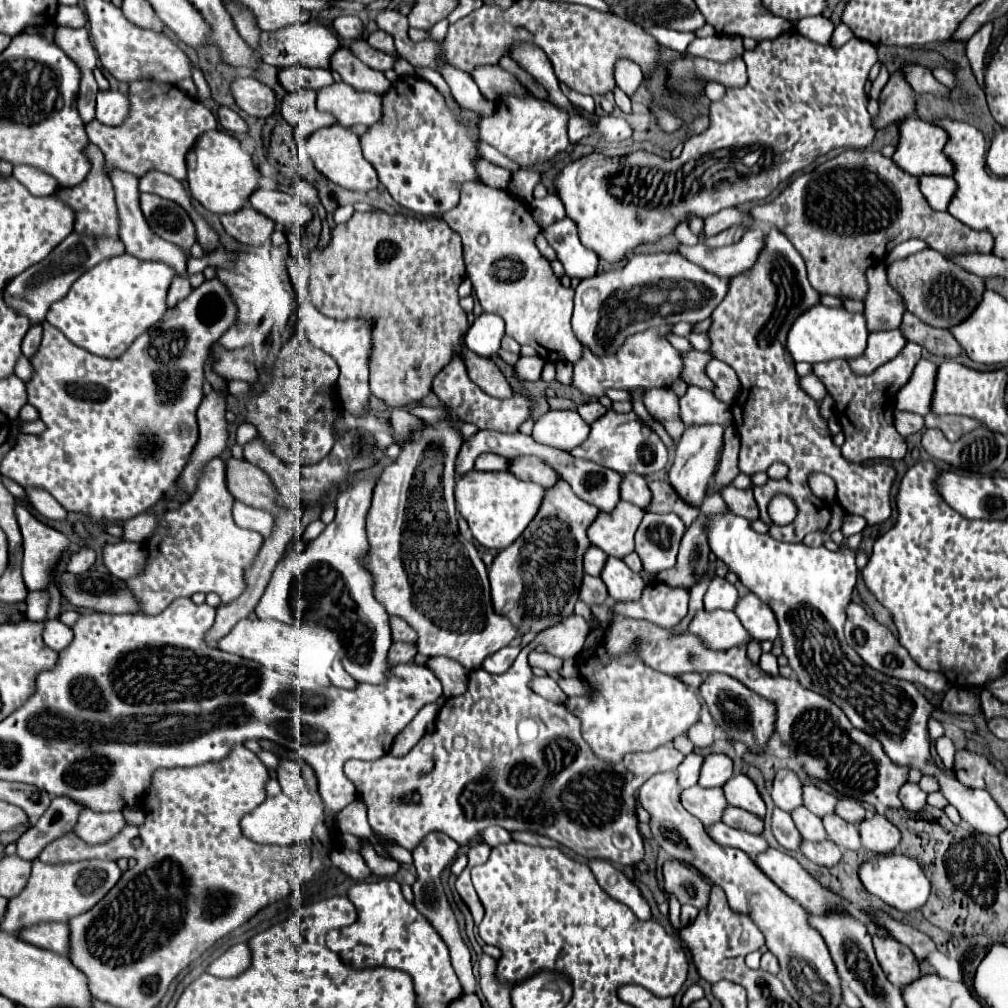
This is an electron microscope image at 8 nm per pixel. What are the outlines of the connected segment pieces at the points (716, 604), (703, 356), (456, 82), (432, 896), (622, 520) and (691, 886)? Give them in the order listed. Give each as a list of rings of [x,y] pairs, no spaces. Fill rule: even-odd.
[[[713,578],[705,594],[705,610],[733,610],[739,596],[733,584],[725,578]]]
[[[683,352],[683,372],[681,372],[681,378],[687,382],[687,384],[697,384],[697,386],[703,386],[704,389],[713,390],[714,383],[705,373],[705,366],[707,362],[711,360],[713,356],[707,354],[707,352]]]
[[[437,58],[437,66],[439,66],[441,76],[445,78],[445,82],[451,88],[453,98],[461,106],[467,106],[469,110],[479,110],[483,116],[487,116],[495,108],[493,102],[483,100],[477,84],[475,84],[475,80],[473,80],[473,76],[469,72],[465,72],[465,70],[461,70],[457,66],[451,66],[443,58]]]
[[[431,832],[415,850],[413,850],[413,864],[417,868],[417,882],[413,884],[413,894],[415,894],[415,908],[435,926],[435,930],[439,930],[439,936],[447,942],[449,950],[451,950],[451,962],[453,962],[453,968],[461,980],[461,986],[465,992],[475,992],[475,976],[473,976],[473,966],[471,966],[471,954],[469,954],[469,948],[463,944],[461,940],[461,934],[459,934],[459,926],[457,926],[457,920],[451,912],[451,906],[447,902],[447,896],[443,892],[443,886],[441,886],[441,880],[439,880],[439,874],[441,870],[457,856],[457,850],[459,850],[459,844],[449,838],[447,834],[441,834],[441,832]]]
[[[619,502],[611,514],[599,512],[589,528],[589,540],[593,546],[601,548],[613,558],[625,558],[635,552],[635,532],[645,516],[645,510],[631,506],[629,502]]]
[[[669,860],[663,866],[663,878],[663,888],[673,892],[681,904],[691,904],[699,910],[707,908],[711,882],[705,880],[697,870],[679,860]]]

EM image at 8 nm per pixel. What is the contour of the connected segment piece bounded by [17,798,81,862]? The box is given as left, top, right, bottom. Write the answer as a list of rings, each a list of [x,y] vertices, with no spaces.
[[[53,798],[47,812],[17,840],[17,856],[33,862],[55,838],[71,832],[81,806],[69,798]]]

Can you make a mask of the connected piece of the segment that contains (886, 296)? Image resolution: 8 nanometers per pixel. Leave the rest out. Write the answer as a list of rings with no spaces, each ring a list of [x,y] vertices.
[[[885,264],[871,266],[865,276],[869,282],[869,292],[863,304],[865,304],[865,320],[869,332],[899,328],[905,314],[905,304],[899,292],[891,288]]]

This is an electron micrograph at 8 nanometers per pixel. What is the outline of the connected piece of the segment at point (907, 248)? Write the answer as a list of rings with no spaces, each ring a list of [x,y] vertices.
[[[911,239],[896,245],[886,256],[885,263],[893,262],[898,259],[903,259],[915,252],[921,251],[928,247],[926,242],[919,239]]]

